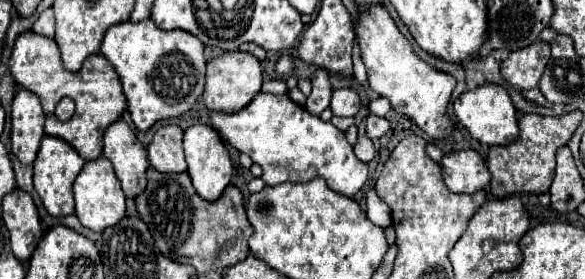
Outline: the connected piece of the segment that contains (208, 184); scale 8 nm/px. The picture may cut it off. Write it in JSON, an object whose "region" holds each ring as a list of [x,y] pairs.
{"region":[[[193,125],[185,131],[183,137],[183,149],[185,149],[185,159],[189,165],[189,175],[193,179],[193,187],[197,189],[197,193],[207,199],[207,201],[215,201],[219,199],[219,195],[223,193],[223,189],[231,183],[233,177],[233,163],[231,157],[223,145],[223,141],[219,139],[219,135],[209,127],[209,125]]]}

